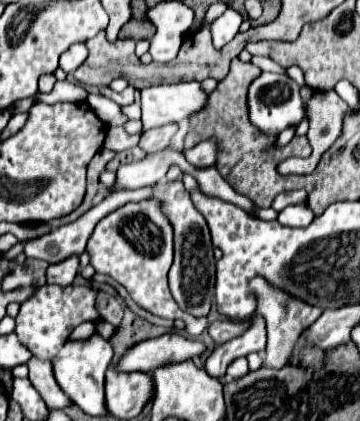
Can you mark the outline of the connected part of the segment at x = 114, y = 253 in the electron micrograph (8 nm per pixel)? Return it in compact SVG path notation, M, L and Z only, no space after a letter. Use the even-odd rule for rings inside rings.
M149 199L127 203L103 217L87 243L87 253L93 269L121 283L139 307L163 319L183 319L187 323L185 331L191 337L201 335L207 329L207 317L189 317L189 313L181 311L169 293L167 273L173 263L173 225L169 223L169 217L163 217L161 201Z

